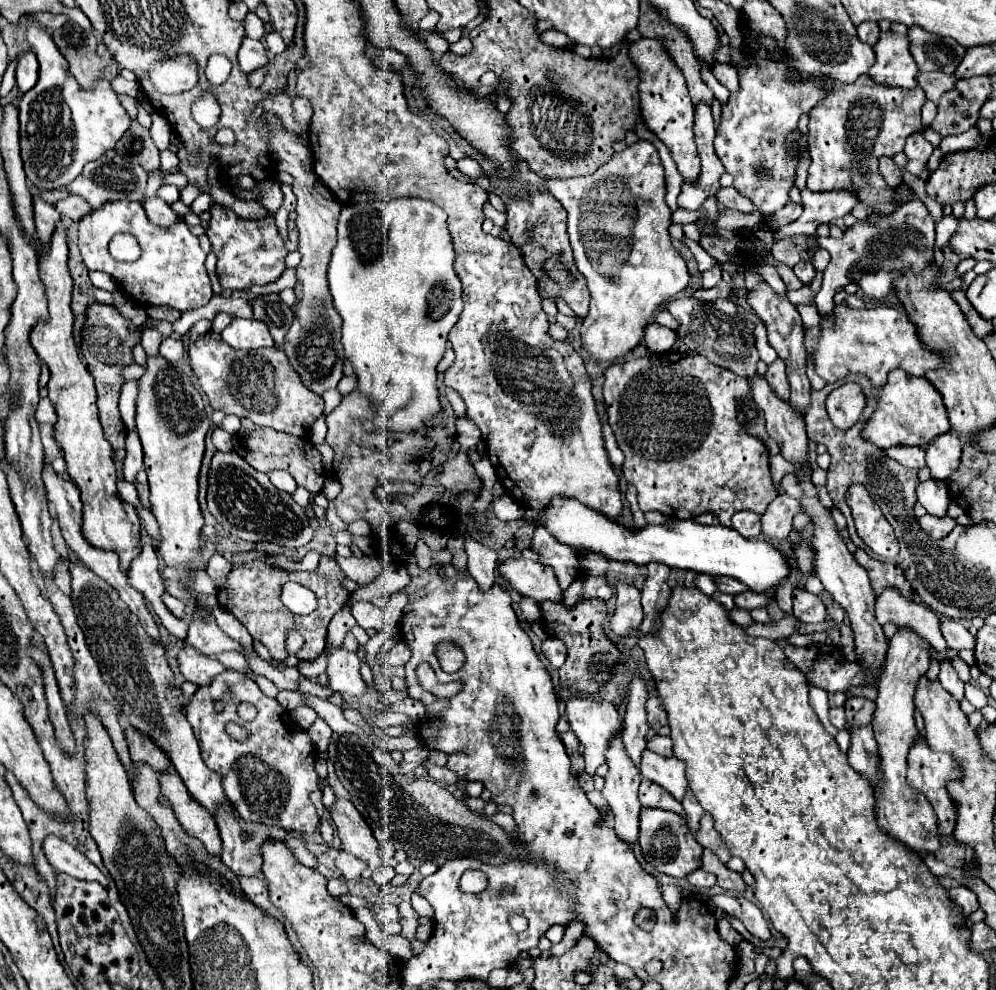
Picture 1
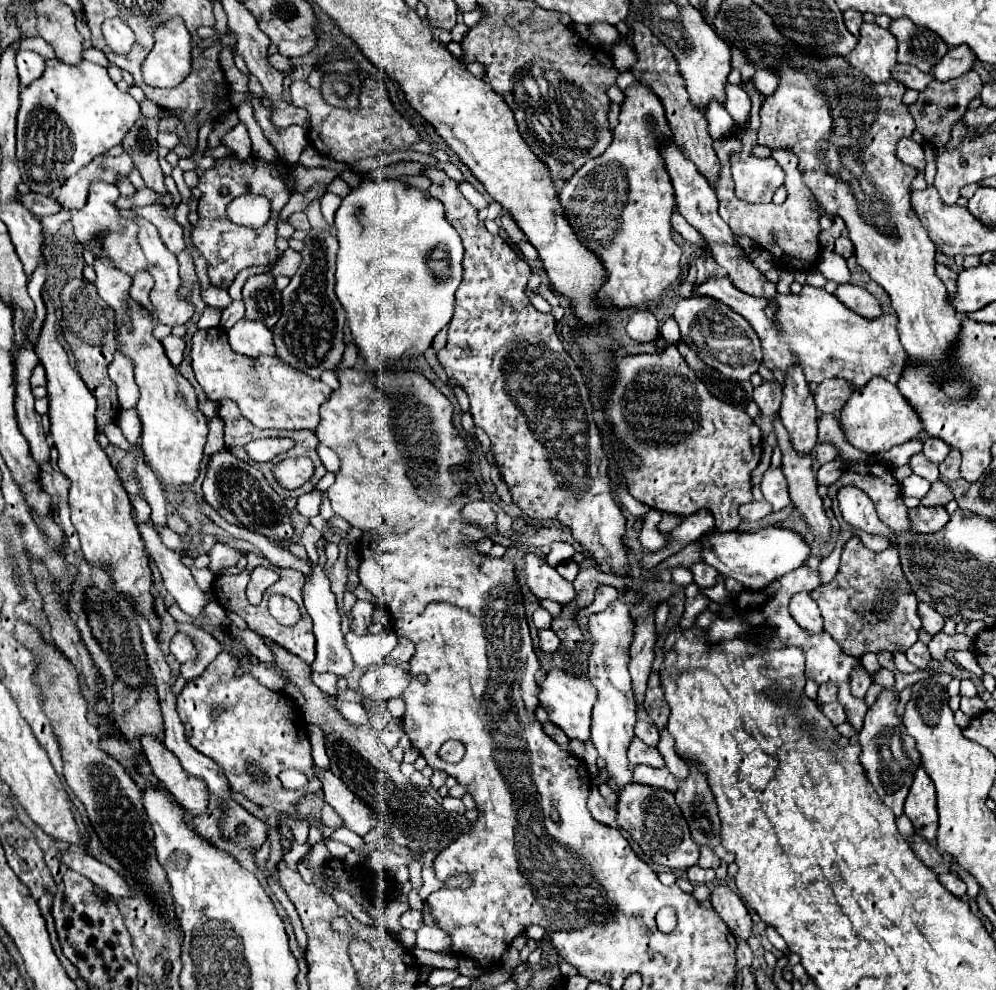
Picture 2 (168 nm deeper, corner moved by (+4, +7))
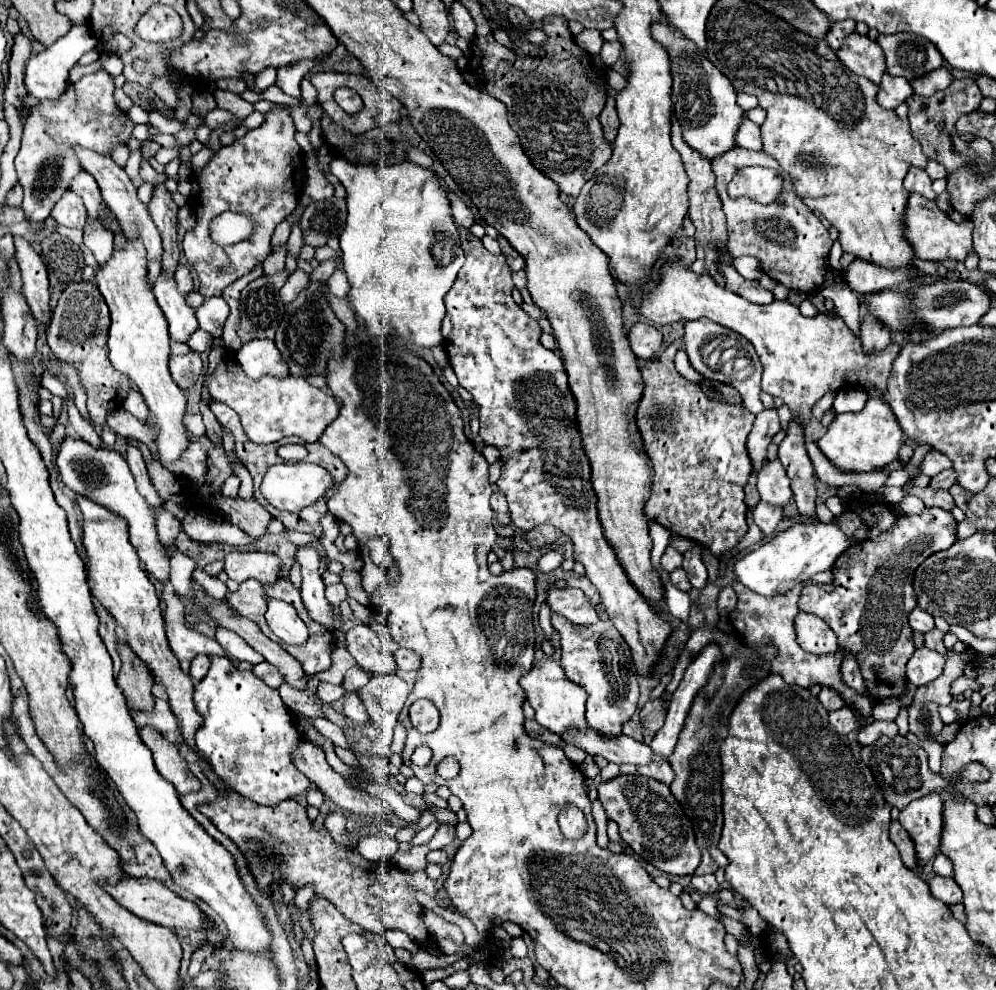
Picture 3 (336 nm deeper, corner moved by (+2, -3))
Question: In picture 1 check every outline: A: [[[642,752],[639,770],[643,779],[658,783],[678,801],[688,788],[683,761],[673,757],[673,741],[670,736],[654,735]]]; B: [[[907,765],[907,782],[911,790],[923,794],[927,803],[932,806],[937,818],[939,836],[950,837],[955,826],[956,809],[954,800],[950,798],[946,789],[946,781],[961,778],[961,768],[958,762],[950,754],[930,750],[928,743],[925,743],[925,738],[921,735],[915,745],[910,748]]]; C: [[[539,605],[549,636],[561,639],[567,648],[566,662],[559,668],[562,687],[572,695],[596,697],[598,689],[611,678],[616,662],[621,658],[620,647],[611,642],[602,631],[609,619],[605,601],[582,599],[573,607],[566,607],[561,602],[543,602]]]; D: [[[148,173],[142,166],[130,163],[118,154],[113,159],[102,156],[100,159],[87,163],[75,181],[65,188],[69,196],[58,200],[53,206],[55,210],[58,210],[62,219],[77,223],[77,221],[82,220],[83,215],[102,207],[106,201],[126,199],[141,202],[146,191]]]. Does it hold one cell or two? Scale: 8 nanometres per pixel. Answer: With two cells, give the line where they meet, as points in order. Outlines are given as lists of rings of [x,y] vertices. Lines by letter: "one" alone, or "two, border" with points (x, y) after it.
A: two, border (647, 749), (649, 748), (664, 756), (672, 756)
B: one
C: one
D: two, border (69, 195), (77, 195), (92, 209)

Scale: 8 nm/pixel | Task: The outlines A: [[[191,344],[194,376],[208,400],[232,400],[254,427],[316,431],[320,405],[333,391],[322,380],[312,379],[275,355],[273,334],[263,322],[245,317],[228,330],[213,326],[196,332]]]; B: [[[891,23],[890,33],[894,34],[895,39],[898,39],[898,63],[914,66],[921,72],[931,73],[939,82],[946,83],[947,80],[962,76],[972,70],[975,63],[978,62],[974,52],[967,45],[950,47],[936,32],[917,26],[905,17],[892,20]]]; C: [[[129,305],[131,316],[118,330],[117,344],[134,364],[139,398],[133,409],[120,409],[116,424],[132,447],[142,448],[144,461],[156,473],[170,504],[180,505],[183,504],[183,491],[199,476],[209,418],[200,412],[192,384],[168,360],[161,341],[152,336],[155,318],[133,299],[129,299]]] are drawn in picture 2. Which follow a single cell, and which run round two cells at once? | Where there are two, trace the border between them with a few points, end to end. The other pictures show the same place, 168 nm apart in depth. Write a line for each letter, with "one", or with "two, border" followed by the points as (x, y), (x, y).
A: two, border (225, 330), (229, 345), (238, 353), (251, 356), (259, 354), (274, 355)
B: two, border (951, 47), (933, 66), (931, 72)
C: two, border (133, 409), (140, 422), (139, 445)

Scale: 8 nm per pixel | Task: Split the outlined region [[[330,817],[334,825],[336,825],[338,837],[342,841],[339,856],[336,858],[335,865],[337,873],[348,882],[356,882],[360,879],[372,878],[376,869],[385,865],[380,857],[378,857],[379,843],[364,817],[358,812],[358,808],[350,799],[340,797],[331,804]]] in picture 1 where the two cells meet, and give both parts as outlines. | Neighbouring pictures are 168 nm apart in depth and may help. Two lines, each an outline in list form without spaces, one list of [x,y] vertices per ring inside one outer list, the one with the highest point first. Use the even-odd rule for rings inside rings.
[[[340,797],[331,804],[330,817],[336,825],[342,850],[367,863],[362,879],[372,878],[376,869],[385,865],[378,857],[379,843],[364,817],[350,799]]]
[[[342,849],[338,855],[335,865],[340,877],[343,877],[348,882],[356,882],[362,879],[361,875],[367,868],[367,863]]]

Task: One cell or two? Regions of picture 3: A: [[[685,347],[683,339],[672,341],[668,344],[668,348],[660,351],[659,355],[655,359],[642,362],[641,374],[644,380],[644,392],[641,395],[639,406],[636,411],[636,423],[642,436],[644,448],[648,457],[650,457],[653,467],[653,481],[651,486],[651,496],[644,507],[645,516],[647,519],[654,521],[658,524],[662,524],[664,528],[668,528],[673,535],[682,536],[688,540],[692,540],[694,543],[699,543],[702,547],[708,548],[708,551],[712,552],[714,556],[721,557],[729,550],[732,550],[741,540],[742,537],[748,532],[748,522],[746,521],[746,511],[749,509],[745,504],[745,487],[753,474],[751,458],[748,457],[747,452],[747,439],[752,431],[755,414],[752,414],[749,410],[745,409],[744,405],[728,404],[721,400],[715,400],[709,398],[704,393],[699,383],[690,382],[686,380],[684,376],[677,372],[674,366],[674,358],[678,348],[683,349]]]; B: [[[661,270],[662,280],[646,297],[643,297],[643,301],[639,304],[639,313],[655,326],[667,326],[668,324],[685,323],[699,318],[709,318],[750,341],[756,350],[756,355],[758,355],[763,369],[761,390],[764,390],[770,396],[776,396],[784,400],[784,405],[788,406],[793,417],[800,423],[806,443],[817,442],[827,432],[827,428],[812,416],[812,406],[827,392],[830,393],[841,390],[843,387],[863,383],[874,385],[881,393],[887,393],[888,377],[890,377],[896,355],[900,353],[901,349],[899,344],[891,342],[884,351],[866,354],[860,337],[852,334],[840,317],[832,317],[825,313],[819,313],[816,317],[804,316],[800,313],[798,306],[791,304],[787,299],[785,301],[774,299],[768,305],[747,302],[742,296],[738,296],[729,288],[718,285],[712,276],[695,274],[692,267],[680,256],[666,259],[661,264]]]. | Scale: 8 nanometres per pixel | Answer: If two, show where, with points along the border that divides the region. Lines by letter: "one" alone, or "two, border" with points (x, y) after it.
A: one
B: one

